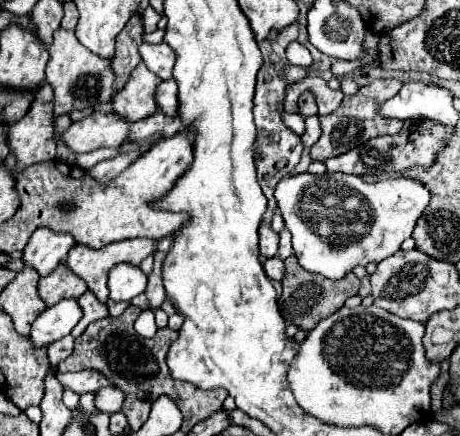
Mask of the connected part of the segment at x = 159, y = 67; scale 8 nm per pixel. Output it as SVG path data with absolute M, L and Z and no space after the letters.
M143 42L139 46L139 54L141 54L141 60L143 64L153 72L157 74L161 80L169 80L171 78L171 70L173 70L173 62L175 62L175 54L173 54L173 48L169 44L149 44L149 42Z

